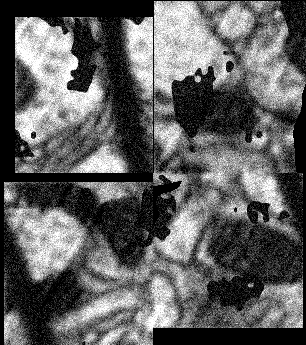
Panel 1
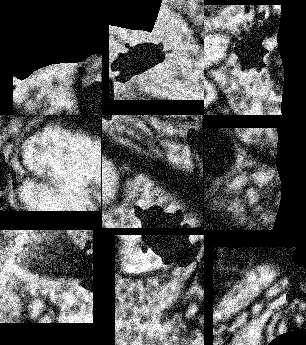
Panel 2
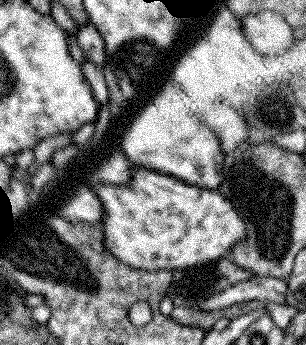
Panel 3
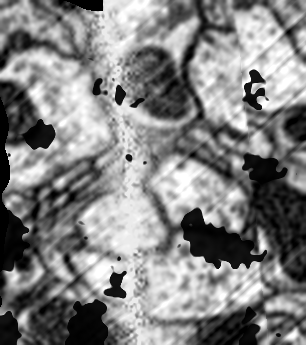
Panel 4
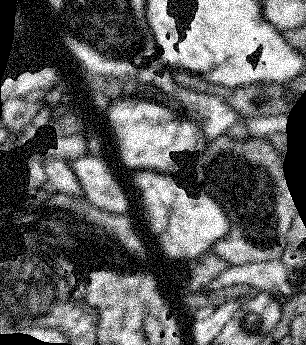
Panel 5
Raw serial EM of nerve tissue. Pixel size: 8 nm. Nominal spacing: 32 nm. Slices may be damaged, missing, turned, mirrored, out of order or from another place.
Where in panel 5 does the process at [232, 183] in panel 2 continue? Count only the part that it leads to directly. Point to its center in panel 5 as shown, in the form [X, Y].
[258, 127]

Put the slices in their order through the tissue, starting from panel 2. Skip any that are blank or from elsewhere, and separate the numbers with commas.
2, 1, 3, 4, 5

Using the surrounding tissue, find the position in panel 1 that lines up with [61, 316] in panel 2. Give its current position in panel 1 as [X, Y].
[284, 319]

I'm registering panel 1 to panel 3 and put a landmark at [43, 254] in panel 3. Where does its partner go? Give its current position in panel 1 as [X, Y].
[277, 259]

